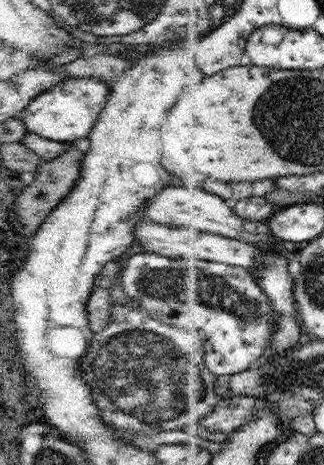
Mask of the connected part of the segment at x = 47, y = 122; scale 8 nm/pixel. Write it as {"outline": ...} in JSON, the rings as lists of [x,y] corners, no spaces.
{"outline":[[[67,78],[37,95],[20,117],[28,132],[53,141],[71,143],[87,138],[107,103],[109,87],[110,84],[97,78]]]}

